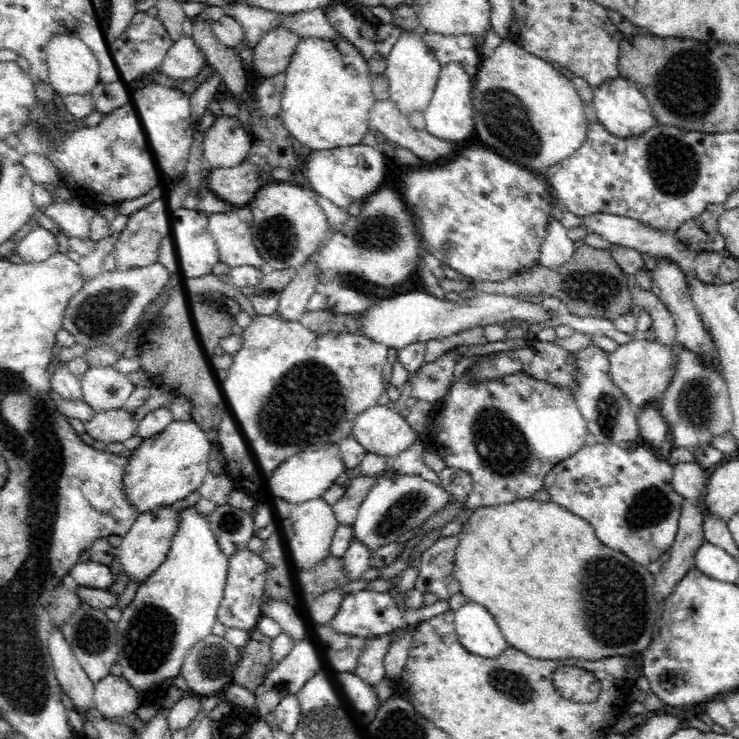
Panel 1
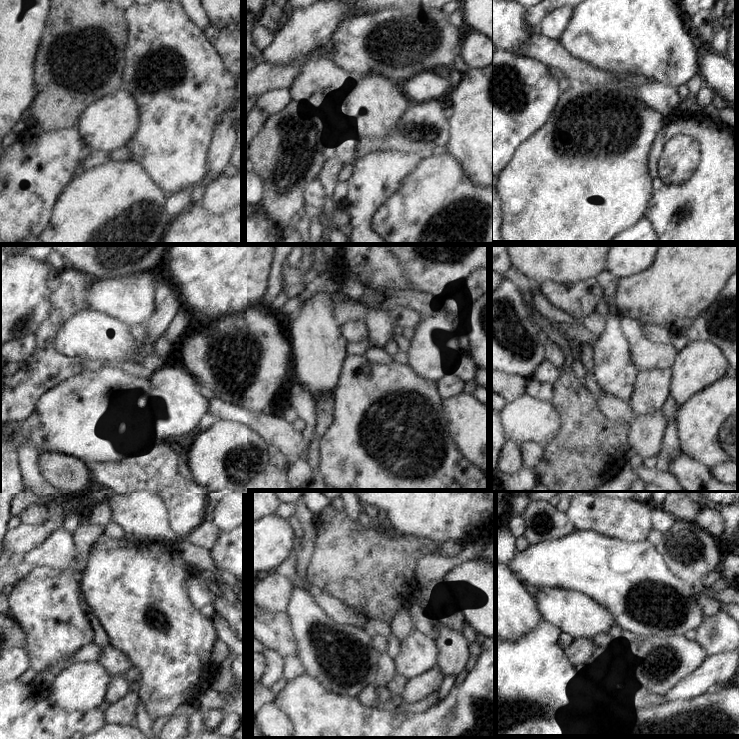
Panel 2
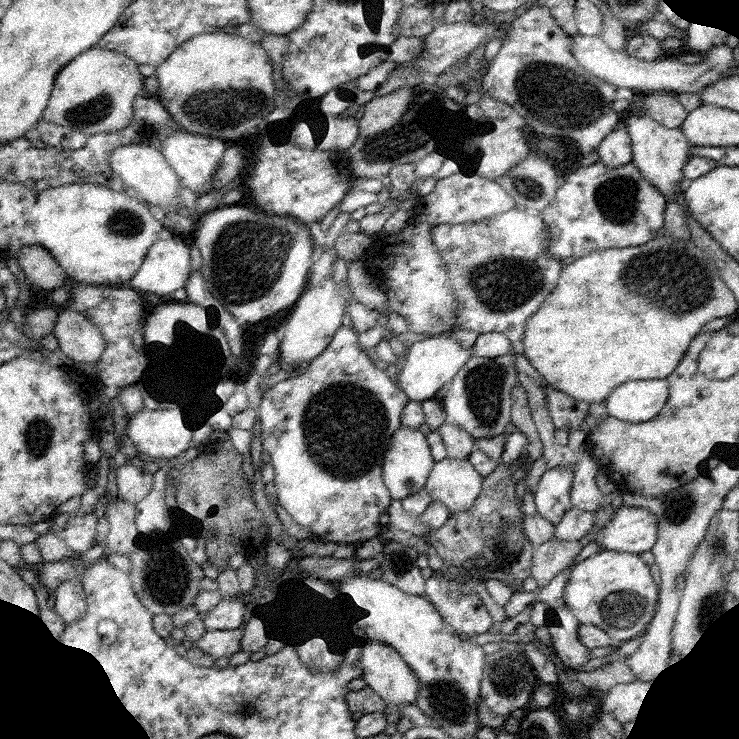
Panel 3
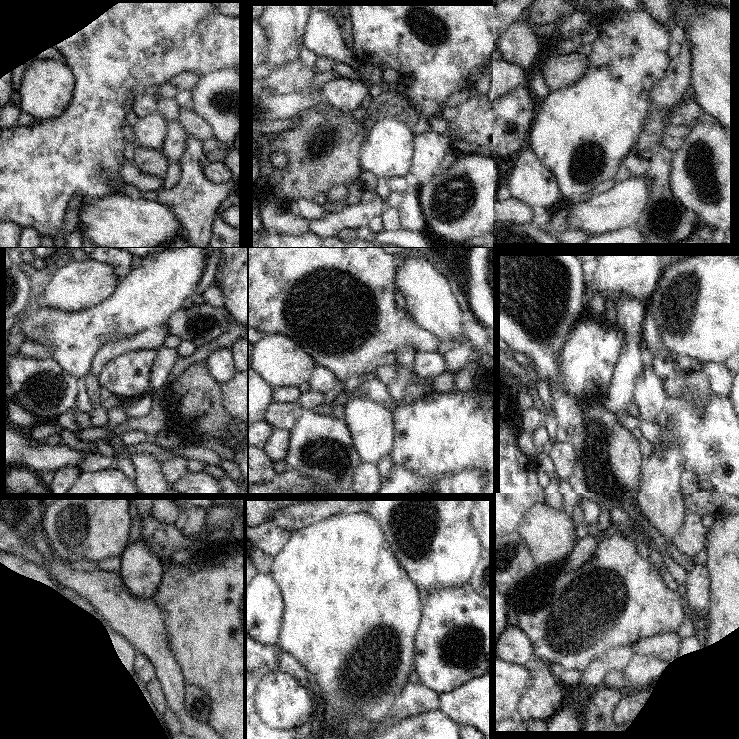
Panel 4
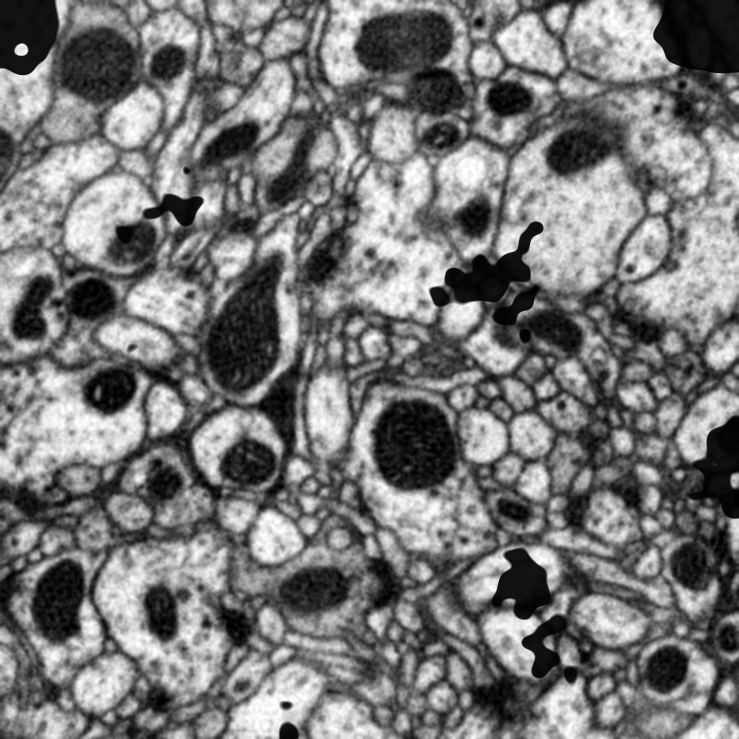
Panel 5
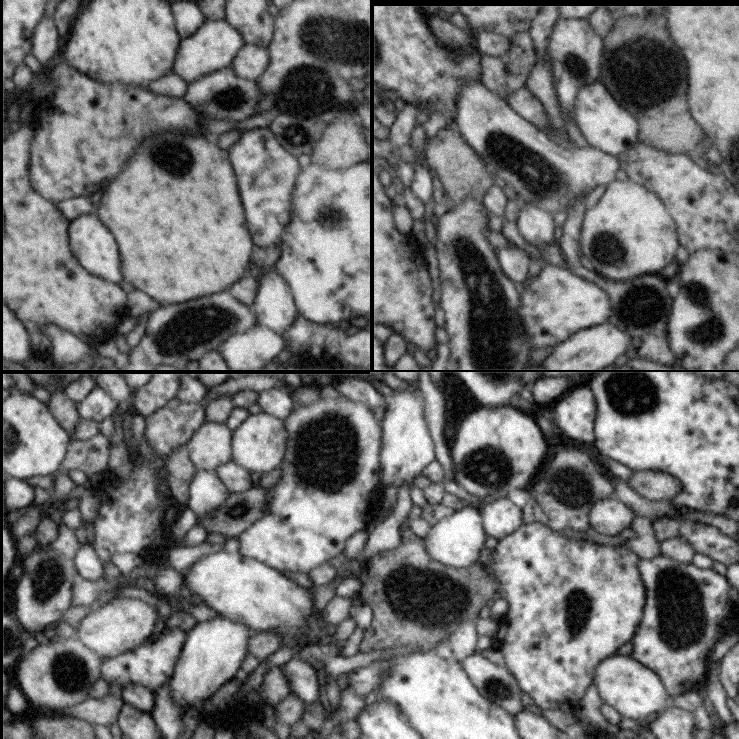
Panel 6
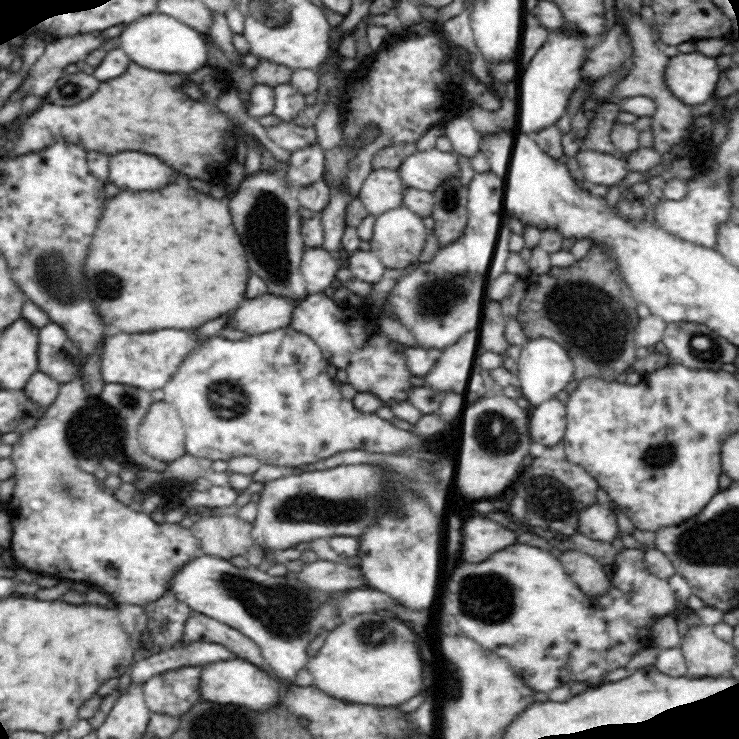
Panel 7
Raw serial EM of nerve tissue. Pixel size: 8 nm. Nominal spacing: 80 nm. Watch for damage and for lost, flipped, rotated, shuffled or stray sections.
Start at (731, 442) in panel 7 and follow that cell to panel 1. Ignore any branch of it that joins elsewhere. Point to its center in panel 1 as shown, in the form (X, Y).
(72, 72)

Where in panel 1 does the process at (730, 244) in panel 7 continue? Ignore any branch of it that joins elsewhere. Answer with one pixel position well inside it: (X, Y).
(39, 245)

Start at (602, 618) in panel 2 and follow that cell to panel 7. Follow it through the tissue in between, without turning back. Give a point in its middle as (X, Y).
(499, 18)

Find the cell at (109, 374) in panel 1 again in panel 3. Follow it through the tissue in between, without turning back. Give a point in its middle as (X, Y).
(226, 614)

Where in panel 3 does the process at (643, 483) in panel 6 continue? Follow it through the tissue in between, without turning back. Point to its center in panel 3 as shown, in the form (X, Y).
(41, 270)

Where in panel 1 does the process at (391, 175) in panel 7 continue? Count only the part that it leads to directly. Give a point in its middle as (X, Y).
(311, 522)

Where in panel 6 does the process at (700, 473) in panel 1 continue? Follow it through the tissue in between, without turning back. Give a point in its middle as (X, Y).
(249, 63)

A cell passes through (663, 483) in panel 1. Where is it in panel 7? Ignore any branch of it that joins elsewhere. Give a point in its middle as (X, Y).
(59, 357)

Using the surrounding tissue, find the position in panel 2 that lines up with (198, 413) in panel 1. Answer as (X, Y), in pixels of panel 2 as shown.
(435, 563)

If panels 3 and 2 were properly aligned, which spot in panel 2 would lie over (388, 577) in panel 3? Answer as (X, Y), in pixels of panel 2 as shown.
(534, 534)

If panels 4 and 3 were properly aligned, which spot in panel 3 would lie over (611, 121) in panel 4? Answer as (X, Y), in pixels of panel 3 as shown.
(77, 212)

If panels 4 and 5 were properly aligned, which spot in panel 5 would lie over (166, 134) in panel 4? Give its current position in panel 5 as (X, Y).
(423, 678)

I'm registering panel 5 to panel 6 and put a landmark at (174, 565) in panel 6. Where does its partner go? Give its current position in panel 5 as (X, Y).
(566, 561)

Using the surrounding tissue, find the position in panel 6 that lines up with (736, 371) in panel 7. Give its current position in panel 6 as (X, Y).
(533, 706)

